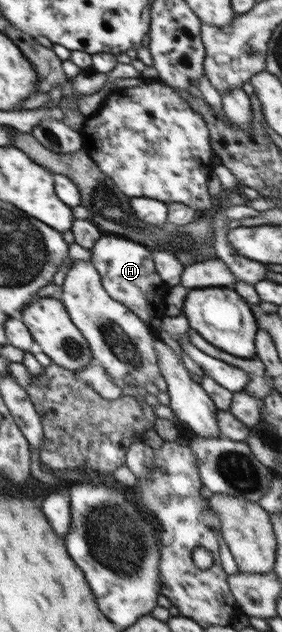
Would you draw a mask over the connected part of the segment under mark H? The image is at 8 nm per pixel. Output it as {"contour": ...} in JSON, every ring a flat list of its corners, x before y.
{"contour":[[102,233,91,248,91,263,102,280,104,290,116,301,128,307,147,324,159,321,165,315,165,296,170,290,155,270,152,250,126,238]]}

